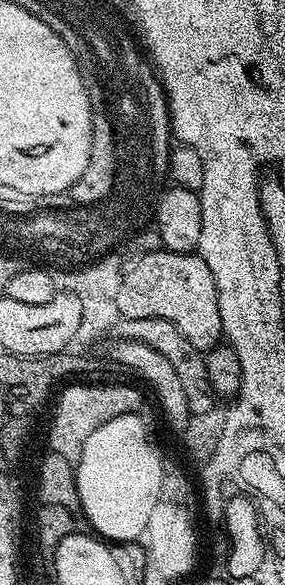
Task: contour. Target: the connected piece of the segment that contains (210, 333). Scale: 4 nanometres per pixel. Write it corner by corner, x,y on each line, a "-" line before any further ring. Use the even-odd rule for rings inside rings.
155,251
135,258
130,267
124,268
121,284
119,285
119,297
115,297
115,305
119,305
119,313
121,319
146,319
147,317
155,317
163,321
171,321
171,325
175,325
175,329
179,329
179,333
183,333
183,337
187,337
187,341
191,341
191,345
195,345
195,349
202,353
210,351
212,347
218,346
223,339
223,321
219,317
219,297
215,289
215,277
211,277
211,269
207,269
207,261
201,259
200,254
186,253
183,251

